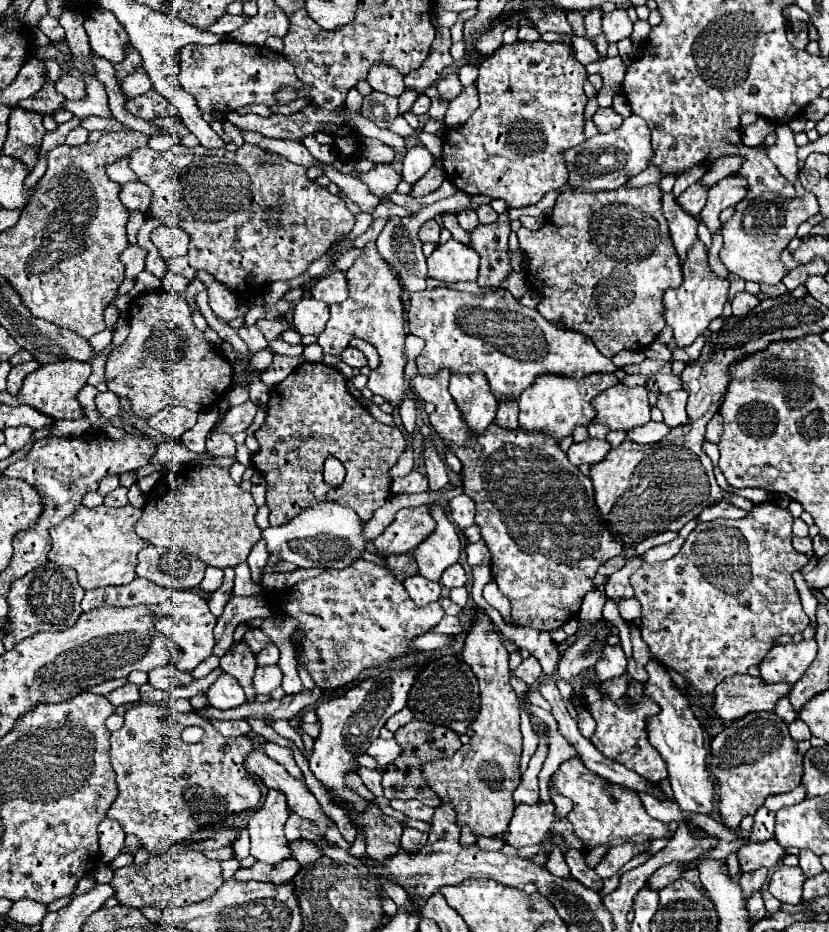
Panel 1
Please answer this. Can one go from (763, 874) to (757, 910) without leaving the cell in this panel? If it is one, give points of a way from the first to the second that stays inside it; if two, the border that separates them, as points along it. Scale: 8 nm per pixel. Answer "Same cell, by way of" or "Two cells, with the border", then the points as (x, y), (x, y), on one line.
Two cells, with the border (746, 903), (749, 901), (750, 895), (753, 895), (755, 892), (761, 891)

